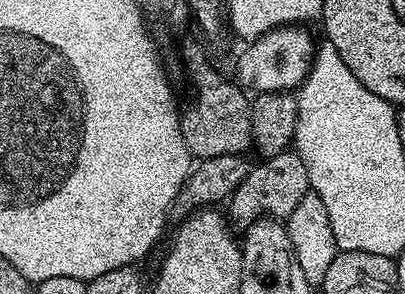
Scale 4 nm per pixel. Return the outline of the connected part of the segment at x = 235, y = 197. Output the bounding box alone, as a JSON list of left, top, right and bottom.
[226,151,310,231]

